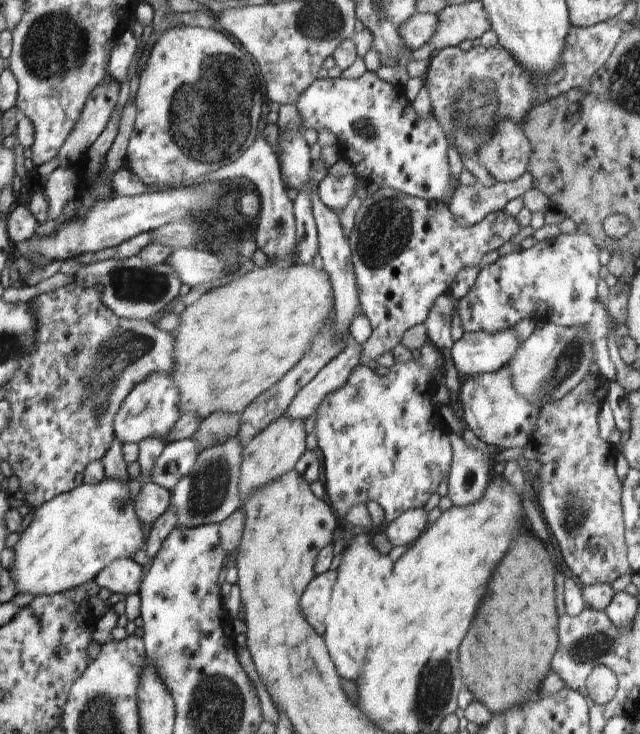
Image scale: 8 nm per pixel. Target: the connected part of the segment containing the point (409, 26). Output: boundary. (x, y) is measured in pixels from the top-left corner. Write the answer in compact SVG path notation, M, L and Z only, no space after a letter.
M416 13L398 28L398 34L402 34L402 40L412 51L419 49L430 42L432 34L438 28L438 16L431 13Z

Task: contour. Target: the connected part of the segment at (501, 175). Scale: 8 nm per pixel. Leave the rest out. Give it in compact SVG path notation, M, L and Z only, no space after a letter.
M503 123L476 152L478 164L499 182L521 178L528 170L532 153L522 125Z

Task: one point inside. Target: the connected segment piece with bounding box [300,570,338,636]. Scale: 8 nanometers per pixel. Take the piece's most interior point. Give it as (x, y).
(314, 602)

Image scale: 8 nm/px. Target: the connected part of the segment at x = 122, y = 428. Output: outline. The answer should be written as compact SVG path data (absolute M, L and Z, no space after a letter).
M152 373L141 383L133 386L130 394L126 396L122 406L118 409L113 420L114 434L124 445L136 442L149 436L160 437L163 441L169 440L169 432L173 431L173 424L180 418L181 412L177 404L179 390L176 388L170 374Z

